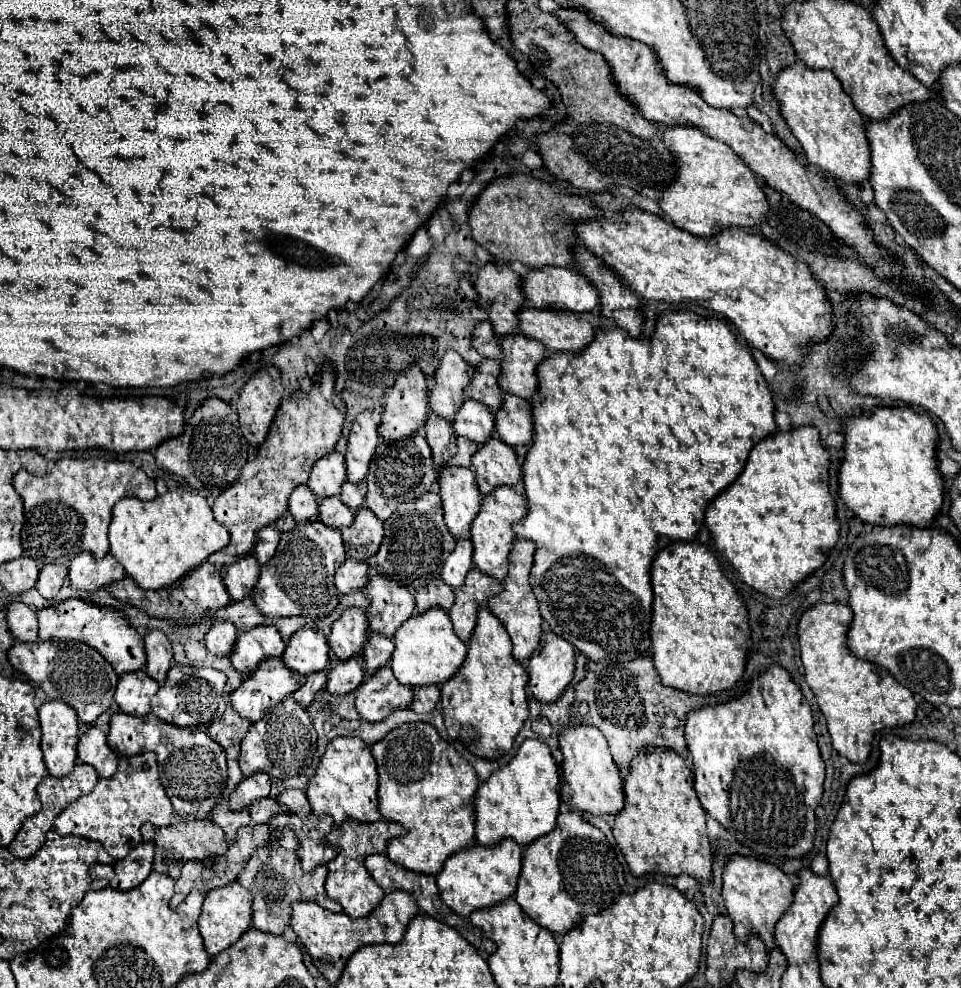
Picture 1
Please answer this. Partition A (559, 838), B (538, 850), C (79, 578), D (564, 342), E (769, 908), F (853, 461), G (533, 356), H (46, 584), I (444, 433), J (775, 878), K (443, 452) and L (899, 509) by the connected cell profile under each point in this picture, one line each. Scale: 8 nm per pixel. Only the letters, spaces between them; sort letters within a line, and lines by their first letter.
A B
C
D
E J
F L
G
H
I K

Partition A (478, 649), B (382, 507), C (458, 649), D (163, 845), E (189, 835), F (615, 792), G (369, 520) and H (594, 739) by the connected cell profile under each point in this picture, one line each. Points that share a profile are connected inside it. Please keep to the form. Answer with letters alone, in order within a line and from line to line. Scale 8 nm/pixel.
A
B
C
D E
F H
G

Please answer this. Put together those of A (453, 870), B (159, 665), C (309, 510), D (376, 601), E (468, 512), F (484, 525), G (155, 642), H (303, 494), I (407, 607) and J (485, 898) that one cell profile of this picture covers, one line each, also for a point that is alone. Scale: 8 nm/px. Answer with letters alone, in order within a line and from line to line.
A J
B G
C H
D I
E
F

